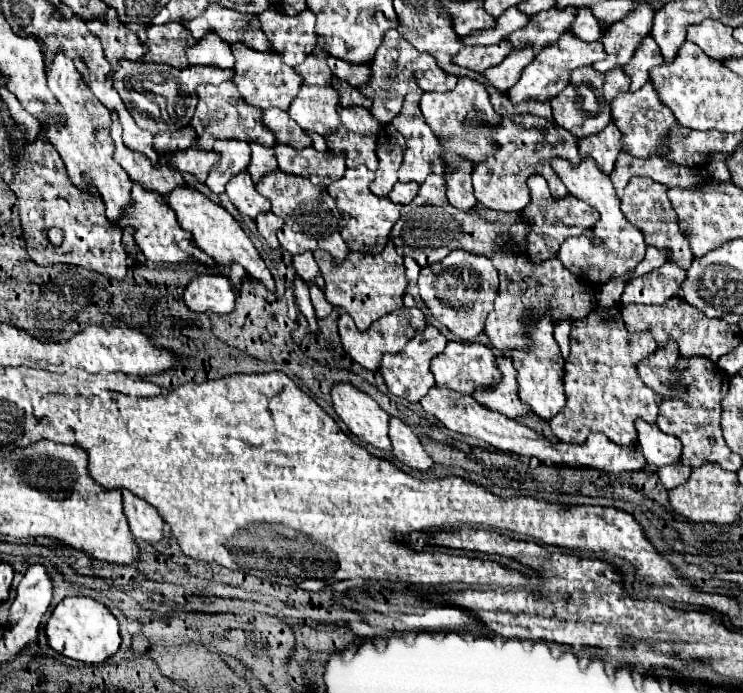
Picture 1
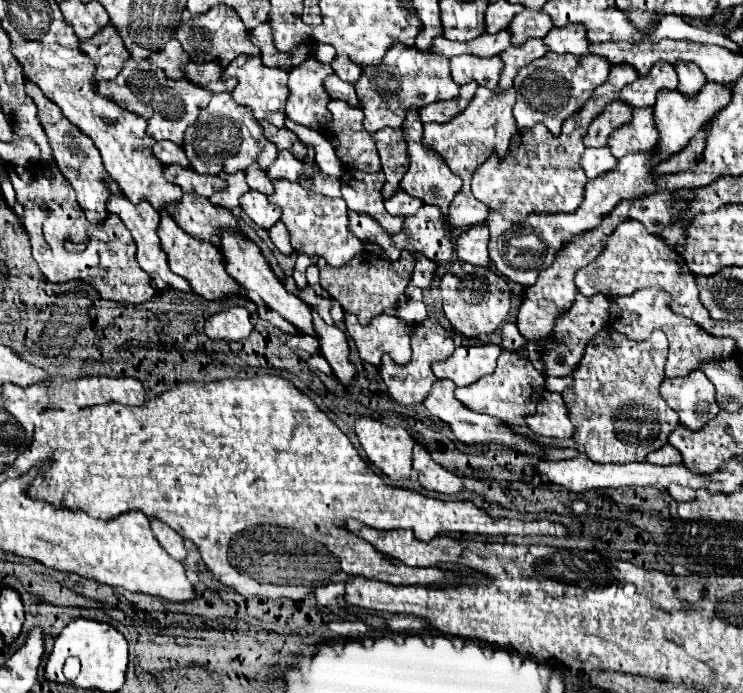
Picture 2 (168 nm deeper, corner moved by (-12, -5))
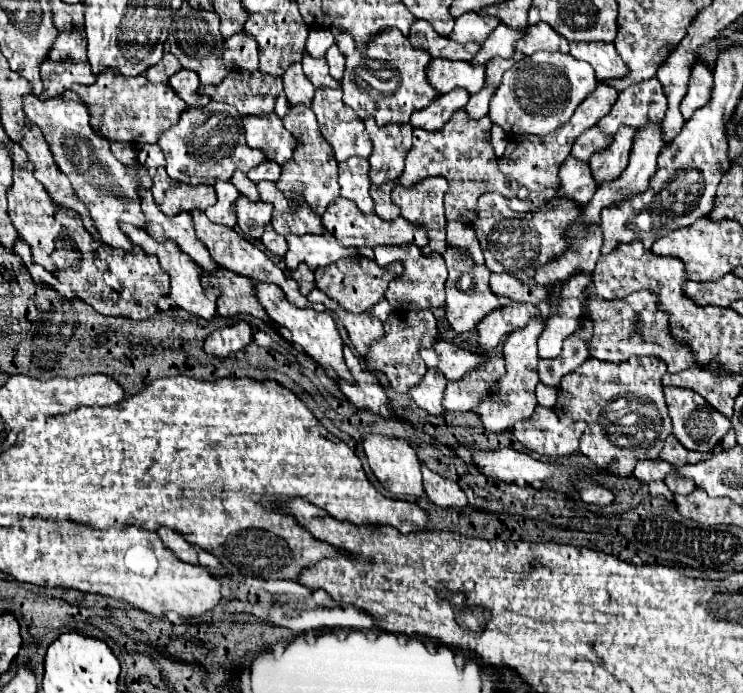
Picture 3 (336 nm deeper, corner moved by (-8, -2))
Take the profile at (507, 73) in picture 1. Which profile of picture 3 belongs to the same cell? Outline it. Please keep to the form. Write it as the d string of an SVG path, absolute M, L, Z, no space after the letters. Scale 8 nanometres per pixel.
M464 110L454 112L442 130L424 132L422 128L416 128L414 144L406 156L404 172L398 178L400 184L404 188L410 188L430 176L446 178L448 180L448 190L444 194L446 220L458 220L464 224L470 224L476 218L476 202L482 194L498 192L504 198L516 198L518 184L514 180L508 180L498 170L498 158L492 152L492 144L488 140L488 128L492 128L492 120L488 116L480 120L470 120L468 116L464 116Z

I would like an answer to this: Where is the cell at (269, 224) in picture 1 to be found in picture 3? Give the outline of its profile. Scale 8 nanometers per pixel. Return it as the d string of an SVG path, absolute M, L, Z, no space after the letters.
M268 224L268 226L264 228L262 244L264 244L264 248L266 248L266 250L270 250L272 254L284 256L284 252L286 252L286 240L284 240L284 236L280 236L280 234L276 234L276 232L274 232L272 224Z

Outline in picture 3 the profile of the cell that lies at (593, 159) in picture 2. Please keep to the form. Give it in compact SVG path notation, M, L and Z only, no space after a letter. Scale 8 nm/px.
M572 156L560 166L560 198L568 198L578 208L582 208L596 190L596 182L592 180L592 172L588 164L580 164L580 160L572 160Z

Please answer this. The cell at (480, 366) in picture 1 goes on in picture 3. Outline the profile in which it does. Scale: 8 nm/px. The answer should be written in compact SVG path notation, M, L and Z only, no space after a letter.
M438 340L432 348L420 348L420 356L424 358L428 368L442 368L448 380L462 380L466 372L470 372L472 368L476 368L476 364L482 364L486 360L486 356L462 350L446 340Z

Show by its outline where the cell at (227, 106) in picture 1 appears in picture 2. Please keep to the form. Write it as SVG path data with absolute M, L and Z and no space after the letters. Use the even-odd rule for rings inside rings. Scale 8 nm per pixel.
M228 91L216 93L210 105L200 111L194 123L194 131L190 131L188 127L182 147L184 151L188 151L190 167L200 171L202 175L218 175L220 169L226 173L248 169L248 163L254 163L256 159L260 159L264 167L270 167L278 157L276 145L264 137L264 131L252 115L250 107L238 105ZM226 121L230 125L226 125Z

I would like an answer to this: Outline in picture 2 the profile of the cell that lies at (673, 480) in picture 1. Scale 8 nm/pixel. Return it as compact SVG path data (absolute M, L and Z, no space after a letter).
M672 485L668 487L668 493L676 499L676 501L692 501L696 497L696 489L692 487L682 487L682 485Z

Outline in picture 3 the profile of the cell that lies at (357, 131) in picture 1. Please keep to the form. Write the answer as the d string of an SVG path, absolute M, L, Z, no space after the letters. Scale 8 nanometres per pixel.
M316 88L314 100L312 100L312 110L318 118L320 132L324 138L330 142L330 146L336 152L336 160L344 162L350 156L362 156L368 158L372 154L372 142L368 138L368 132L364 128L364 122L356 118L356 114L342 102L342 88Z

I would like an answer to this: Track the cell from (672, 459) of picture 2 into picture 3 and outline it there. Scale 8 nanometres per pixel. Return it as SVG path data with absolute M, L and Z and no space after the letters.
M640 460L640 464L636 464L634 468L634 480L642 486L654 482L654 480L664 480L664 476L672 472L670 464L664 464L662 460Z

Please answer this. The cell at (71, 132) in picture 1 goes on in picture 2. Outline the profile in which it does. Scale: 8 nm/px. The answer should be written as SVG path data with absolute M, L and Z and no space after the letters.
M112 195L110 199L108 199L108 211L110 213L116 213L120 219L122 219L122 223L126 225L126 229L132 233L132 239L134 239L134 243L136 243L136 261L138 261L138 265L148 273L148 275L160 275L160 279L168 285L168 287L174 287L174 289L180 289L180 291L192 291L192 287L188 285L188 281L184 281L180 275L176 275L176 273L172 273L170 271L170 267L168 267L168 261L166 261L166 255L164 255L164 251L160 249L160 239L158 239L158 235L156 235L156 227L158 227L158 223L160 223L160 217L158 217L158 213L152 209L152 205L146 201L146 199L142 199L140 203L132 203L132 201L128 201L128 197L126 195Z

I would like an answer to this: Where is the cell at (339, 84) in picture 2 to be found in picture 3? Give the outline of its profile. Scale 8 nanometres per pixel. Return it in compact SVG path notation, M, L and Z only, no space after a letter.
M304 52L302 66L304 66L304 74L316 88L322 88L322 86L338 88L340 86L340 82L336 82L336 80L332 80L332 76L328 76L328 66L326 66L324 58L312 58L308 52Z

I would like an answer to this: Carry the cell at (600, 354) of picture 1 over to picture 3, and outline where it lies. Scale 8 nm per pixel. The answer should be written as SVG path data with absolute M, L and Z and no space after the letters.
M654 356L644 358L630 358L630 362L610 364L596 358L588 358L580 368L564 376L564 380L558 386L558 404L556 412L566 418L582 418L588 422L588 432L580 440L580 452L588 456L598 468L610 468L614 476L630 478L632 468L638 460L656 460L660 454L660 448L664 446L666 436L672 434L672 424L668 416L668 408L664 402L664 392L660 378L666 374L666 368L662 360L656 360Z

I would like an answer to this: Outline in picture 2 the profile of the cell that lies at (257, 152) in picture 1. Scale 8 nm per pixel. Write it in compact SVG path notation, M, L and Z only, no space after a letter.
M254 161L254 163L246 169L246 175L248 175L248 187L250 187L250 189L262 191L264 195L272 195L272 191L274 191L272 179L266 175L266 169L262 169L262 167L258 165L258 161Z

